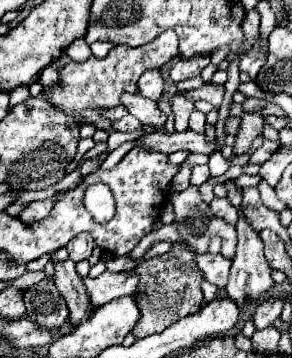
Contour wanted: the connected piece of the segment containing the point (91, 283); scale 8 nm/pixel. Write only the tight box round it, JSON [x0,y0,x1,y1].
[83,272,137,306]

